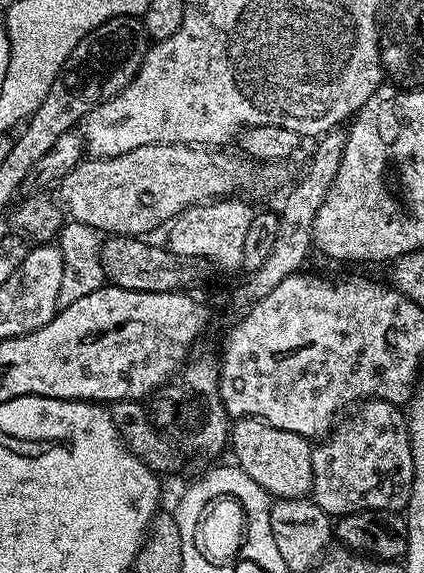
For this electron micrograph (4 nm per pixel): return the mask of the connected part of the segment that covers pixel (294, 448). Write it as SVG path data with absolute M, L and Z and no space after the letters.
M241 416L232 423L231 426L231 447L236 465L242 466L247 474L262 488L266 494L274 499L282 498L304 498L312 491L313 488L313 452L314 447L310 439L305 438L302 434L292 434L287 430L275 428L269 422L262 418L252 416Z

